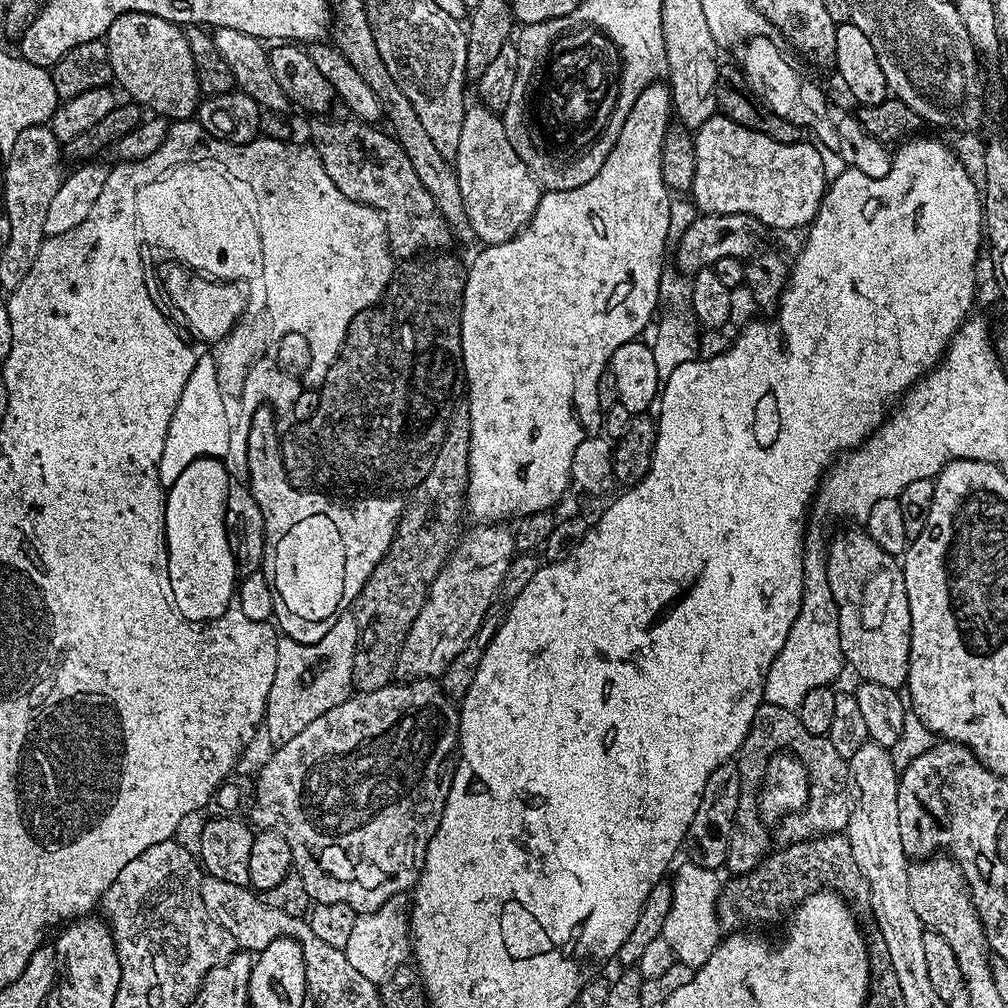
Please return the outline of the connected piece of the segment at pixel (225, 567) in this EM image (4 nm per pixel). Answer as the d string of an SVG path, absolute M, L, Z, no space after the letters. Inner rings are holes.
M200 457L179 474L165 493L165 568L170 578L172 603L179 615L194 626L210 624L223 617L233 603L238 582L238 569L227 531L228 496L232 477L224 465L226 464L219 458Z

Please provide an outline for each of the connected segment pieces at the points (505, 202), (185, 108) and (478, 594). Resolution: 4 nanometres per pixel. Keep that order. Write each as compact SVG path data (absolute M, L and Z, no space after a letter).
M483 106L469 107L464 113L462 138L458 140L458 150L454 157L454 167L458 178L458 190L462 190L462 202L466 202L466 214L474 230L476 240L481 245L501 244L513 240L532 221L542 195L542 185L532 173L528 163L516 153L512 139L508 137L505 121L499 120L493 109Z
M127 12L110 26L106 37L115 83L129 92L141 109L169 122L197 115L202 93L194 66L194 54L184 28L154 14Z
M488 522L476 526L467 536L468 533L437 574L436 581L428 589L428 600L418 618L414 618L410 634L406 634L396 667L396 676L401 681L443 676L446 666L472 643L488 611L497 603L502 582L517 555L513 529L500 522Z

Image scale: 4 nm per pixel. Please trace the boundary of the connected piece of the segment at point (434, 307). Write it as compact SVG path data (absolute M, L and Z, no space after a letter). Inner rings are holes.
M440 254L437 260L428 260L423 264L423 259L412 258L404 264L395 269L392 283L388 285L387 290L384 291L384 295L379 304L374 308L367 308L362 310L356 317L350 322L348 327L348 333L344 339L344 346L341 348L338 358L330 366L330 370L326 374L326 378L319 385L318 391L320 394L320 405L318 410L313 414L308 420L301 420L299 422L293 423L291 426L292 433L289 436L285 435L280 441L280 453L284 459L284 469L288 475L289 482L296 488L304 488L305 486L312 486L315 480L348 480L353 476L356 480L361 480L364 484L377 484L380 488L408 488L407 490L415 490L421 482L426 478L426 474L430 474L430 466L434 466L434 458L438 458L438 450L442 446L442 442L446 438L446 430L448 429L448 423L452 421L452 413L456 411L458 407L458 401L456 401L456 383L461 383L462 380L462 365L464 359L462 358L462 338L460 337L460 315L462 314L462 302L464 301L464 287L466 286L466 278L468 277L467 267L462 263L460 265L460 260L456 256L444 256L448 254Z

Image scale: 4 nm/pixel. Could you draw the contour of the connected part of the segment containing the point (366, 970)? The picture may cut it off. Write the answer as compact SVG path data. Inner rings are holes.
M401 894L390 898L378 910L357 915L354 930L343 948L346 958L350 958L350 966L359 970L370 982L378 986L405 967L410 956L410 900Z

